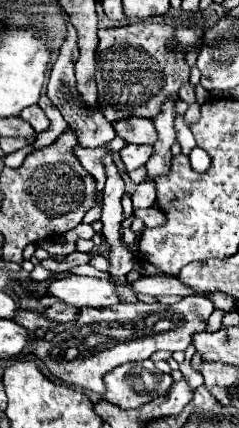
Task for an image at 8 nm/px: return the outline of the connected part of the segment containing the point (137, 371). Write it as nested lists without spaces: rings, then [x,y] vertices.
[[[152,359],[124,363],[106,375],[104,399],[122,409],[140,409],[150,399],[162,397],[174,383],[168,373],[160,373]]]

